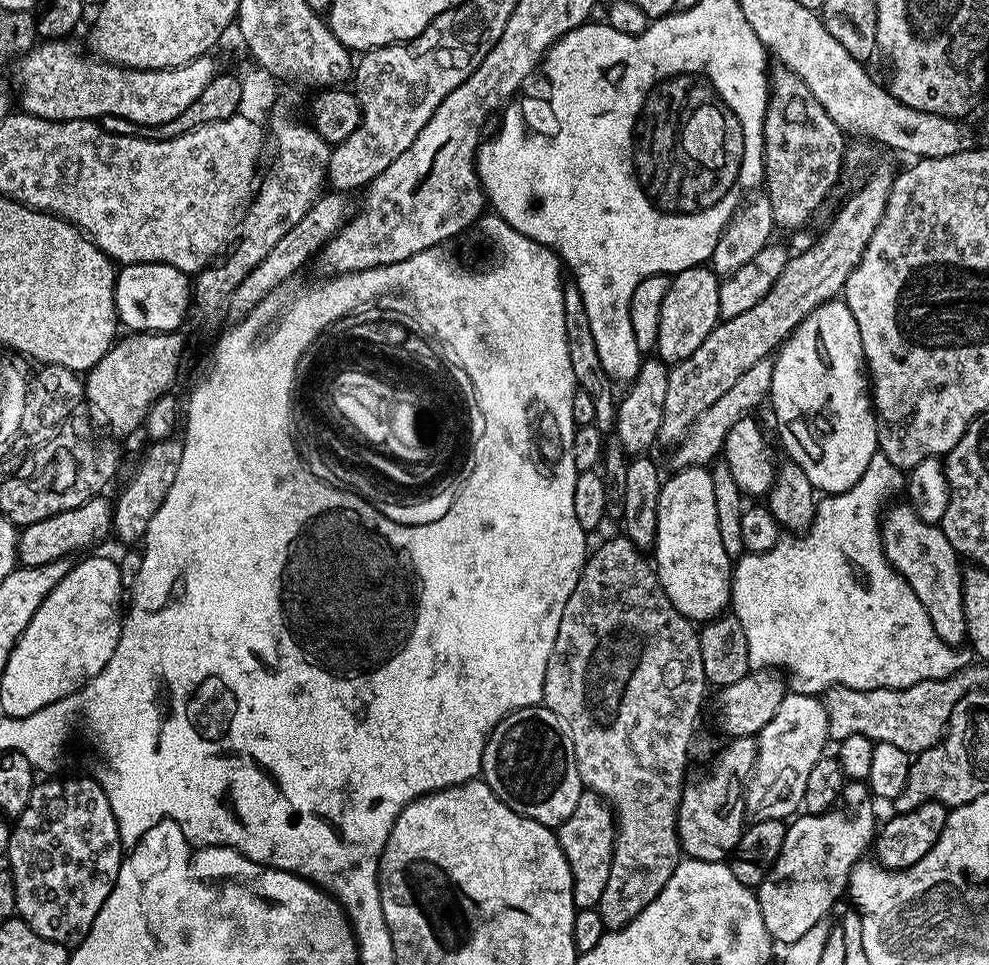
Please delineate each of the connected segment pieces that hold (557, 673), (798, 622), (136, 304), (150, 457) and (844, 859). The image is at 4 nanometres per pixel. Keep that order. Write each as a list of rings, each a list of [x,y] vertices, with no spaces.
[[[623,534],[612,536],[609,540],[604,540],[600,545],[591,549],[590,555],[584,562],[584,568],[580,571],[578,578],[578,586],[574,586],[574,594],[570,594],[570,602],[566,602],[566,610],[562,610],[562,622],[558,622],[558,638],[552,642],[552,653],[550,654],[550,662],[544,664],[546,678],[544,679],[544,695],[542,697],[543,707],[548,708],[552,712],[558,714],[558,718],[562,718],[562,722],[568,728],[570,734],[570,742],[574,742],[574,758],[578,766],[578,774],[580,775],[580,783],[587,791],[596,793],[597,796],[603,796],[609,805],[614,806],[614,815],[616,817],[616,841],[614,842],[614,850],[612,851],[612,865],[610,866],[610,874],[606,882],[606,890],[602,894],[598,911],[604,919],[605,929],[615,930],[617,928],[625,928],[634,918],[638,918],[638,914],[642,914],[642,910],[646,910],[646,906],[650,906],[650,902],[654,902],[654,898],[658,898],[658,894],[662,890],[662,886],[666,886],[666,882],[670,882],[670,874],[674,874],[674,870],[680,865],[682,859],[682,849],[680,847],[680,836],[676,833],[676,816],[680,813],[680,795],[684,792],[686,783],[686,775],[684,771],[688,768],[688,743],[692,740],[692,735],[696,732],[696,719],[700,716],[700,707],[704,704],[704,688],[708,684],[706,674],[702,670],[702,650],[700,649],[700,634],[694,627],[693,621],[687,620],[683,614],[677,610],[670,602],[670,598],[662,590],[659,580],[656,579],[656,569],[650,563],[643,551],[634,546],[634,542],[630,542],[630,538]]]
[[[879,450],[870,458],[870,466],[866,466],[866,474],[850,486],[850,490],[828,494],[817,503],[816,516],[812,525],[803,534],[784,534],[774,550],[766,550],[762,554],[749,552],[735,561],[732,569],[732,599],[730,601],[730,612],[742,622],[742,631],[746,633],[746,646],[750,650],[750,662],[756,670],[779,670],[786,674],[786,684],[791,691],[807,696],[820,696],[829,688],[853,688],[854,690],[874,690],[875,688],[909,688],[923,680],[944,680],[947,676],[954,676],[965,667],[966,661],[959,656],[957,649],[951,644],[942,642],[930,622],[930,614],[918,602],[918,594],[910,590],[910,586],[890,566],[890,562],[884,553],[884,543],[880,537],[880,525],[882,523],[882,507],[887,505],[895,492],[903,493],[906,488],[905,473],[886,454]]]
[[[126,264],[116,273],[116,319],[133,332],[174,332],[183,329],[184,319],[193,307],[193,281],[189,273],[165,264]]]
[[[183,439],[153,440],[147,446],[149,448],[136,473],[112,504],[112,532],[122,543],[128,544],[124,546],[136,546],[143,541],[150,518],[154,518],[154,514],[158,514],[158,506],[166,502],[166,494],[170,494],[170,486],[174,486],[174,478],[178,475],[178,466],[182,466]]]
[[[845,783],[842,796],[848,799],[845,808],[836,806],[817,816],[800,814],[788,824],[782,850],[756,892],[762,922],[766,922],[766,930],[777,945],[798,942],[806,930],[829,915],[840,895],[847,893],[852,867],[865,859],[867,848],[873,847],[878,819],[872,813],[867,783]]]

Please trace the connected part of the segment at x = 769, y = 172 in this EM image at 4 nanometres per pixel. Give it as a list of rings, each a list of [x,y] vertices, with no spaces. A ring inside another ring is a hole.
[[[776,66],[771,69],[768,78],[768,109],[764,119],[764,182],[770,210],[774,214],[774,225],[780,228],[800,228],[812,220],[812,215],[824,204],[824,199],[832,192],[836,179],[840,176],[840,167],[846,164],[846,133],[839,128],[818,106],[818,98],[810,94],[806,82],[798,78],[786,67]]]

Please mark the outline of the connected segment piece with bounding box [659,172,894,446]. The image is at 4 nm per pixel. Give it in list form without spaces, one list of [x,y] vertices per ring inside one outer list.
[[[878,172],[872,175],[842,206],[832,220],[832,224],[824,234],[806,250],[793,253],[782,270],[781,277],[774,282],[770,293],[762,298],[757,305],[750,307],[737,317],[723,320],[717,324],[715,330],[708,335],[706,342],[690,354],[681,364],[675,365],[669,371],[668,385],[666,386],[666,410],[662,414],[662,426],[660,427],[659,443],[675,445],[688,432],[688,427],[696,421],[702,413],[710,410],[726,390],[738,382],[738,378],[746,373],[754,363],[760,359],[771,357],[779,349],[780,345],[787,340],[788,336],[804,321],[818,305],[827,300],[835,299],[842,291],[850,274],[856,269],[862,254],[865,252],[866,243],[877,229],[878,222],[885,213],[886,202],[892,190],[893,175],[889,172]]]

